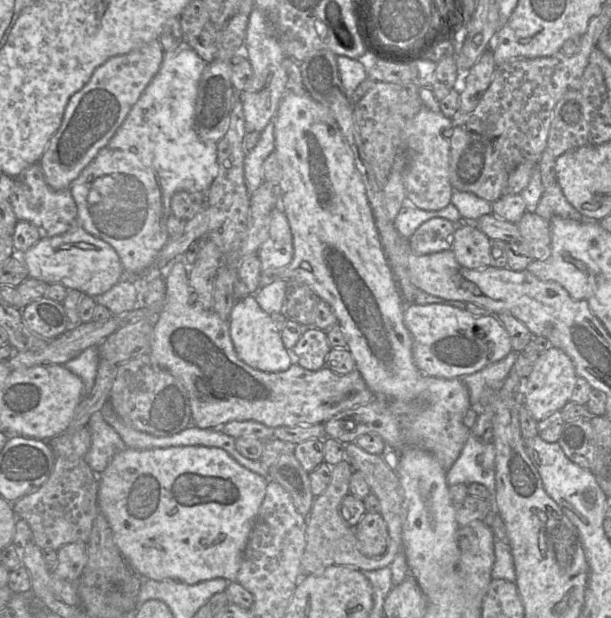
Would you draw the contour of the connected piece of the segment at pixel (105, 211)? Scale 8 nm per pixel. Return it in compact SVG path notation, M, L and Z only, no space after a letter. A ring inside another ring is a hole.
M182 45L172 52L164 52L163 61L158 73L146 87L138 101L132 107L127 118L111 139L111 141L99 152L96 158L81 172L78 178L69 188L78 208L79 225L89 234L102 239L110 244L117 252L124 268L124 278L115 284L107 292L97 295L94 298L97 304L107 307L112 316L127 313L137 309L137 277L142 274L154 261L159 251L170 239L167 221L172 214L171 198L178 191L185 191L190 194L206 195L212 182L218 174L217 143L201 140L193 129L193 115L198 94L198 85L201 75L206 67L206 62L187 45Z

